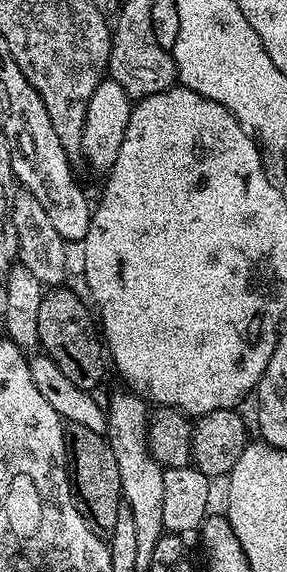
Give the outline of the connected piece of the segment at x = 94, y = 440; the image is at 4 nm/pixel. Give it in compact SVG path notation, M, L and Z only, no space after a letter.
M73 427L67 435L67 466L71 472L71 486L90 524L101 533L112 531L115 517L119 517L119 509L123 506L123 496L119 465L108 438L91 429Z

